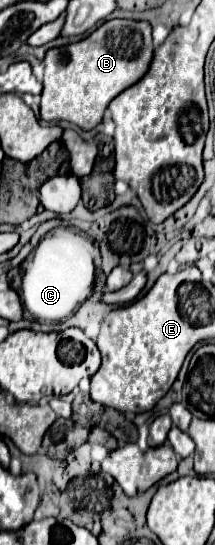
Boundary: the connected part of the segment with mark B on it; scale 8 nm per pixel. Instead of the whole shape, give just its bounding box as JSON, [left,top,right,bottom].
[41,20,153,130]

